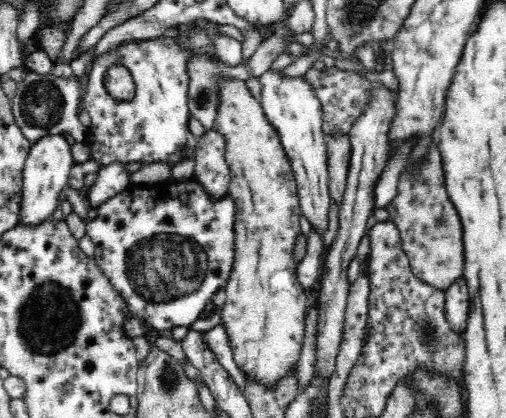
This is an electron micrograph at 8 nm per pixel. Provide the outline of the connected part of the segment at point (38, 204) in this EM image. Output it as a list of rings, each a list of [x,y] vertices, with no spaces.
[[[60,133],[41,136],[31,143],[23,171],[25,200],[21,211],[23,218],[20,223],[29,225],[52,218],[53,212],[59,206],[58,192],[68,185],[69,174],[74,166],[72,146],[73,141]]]

